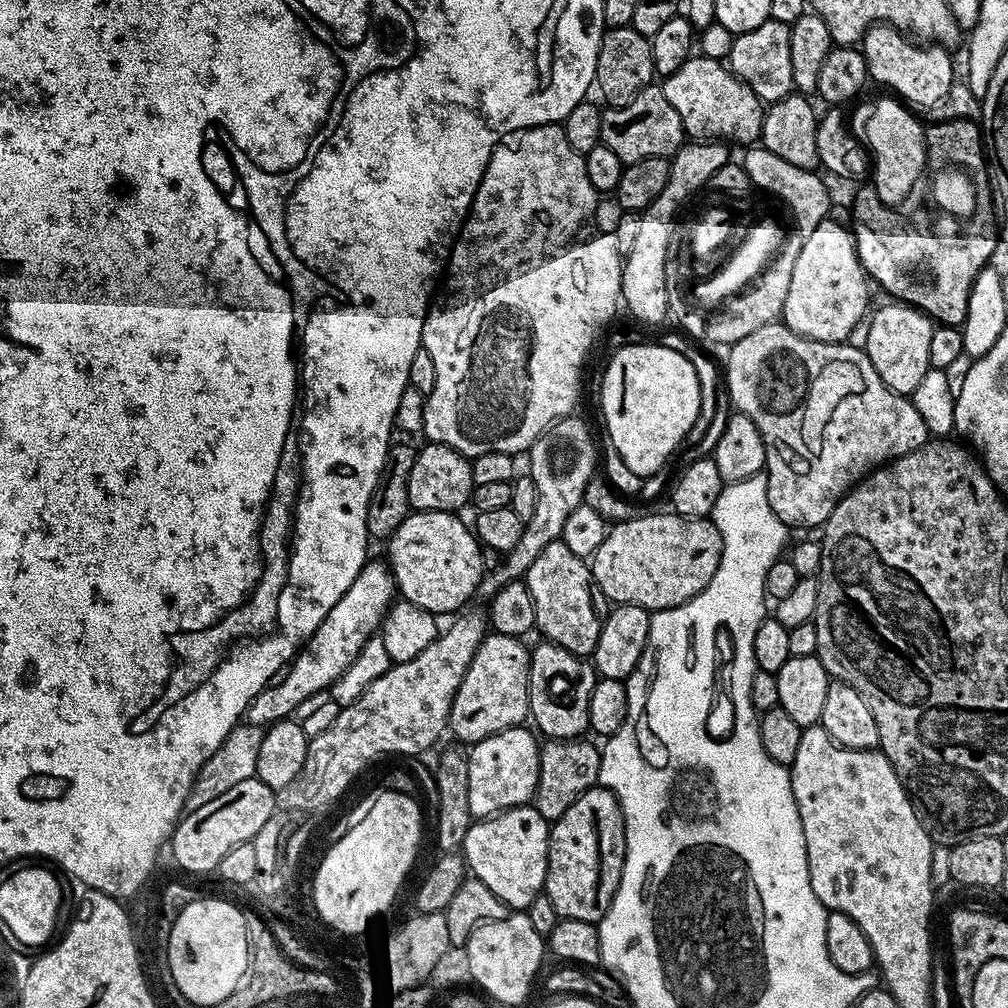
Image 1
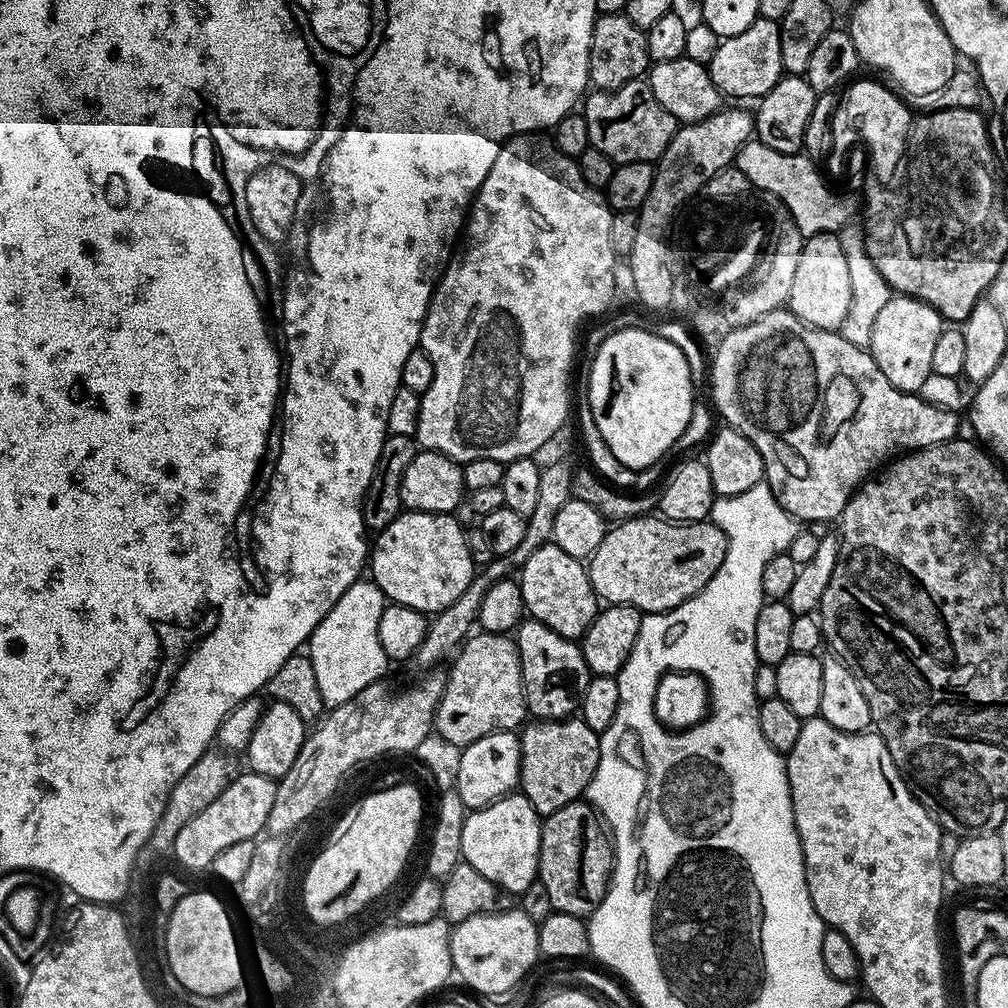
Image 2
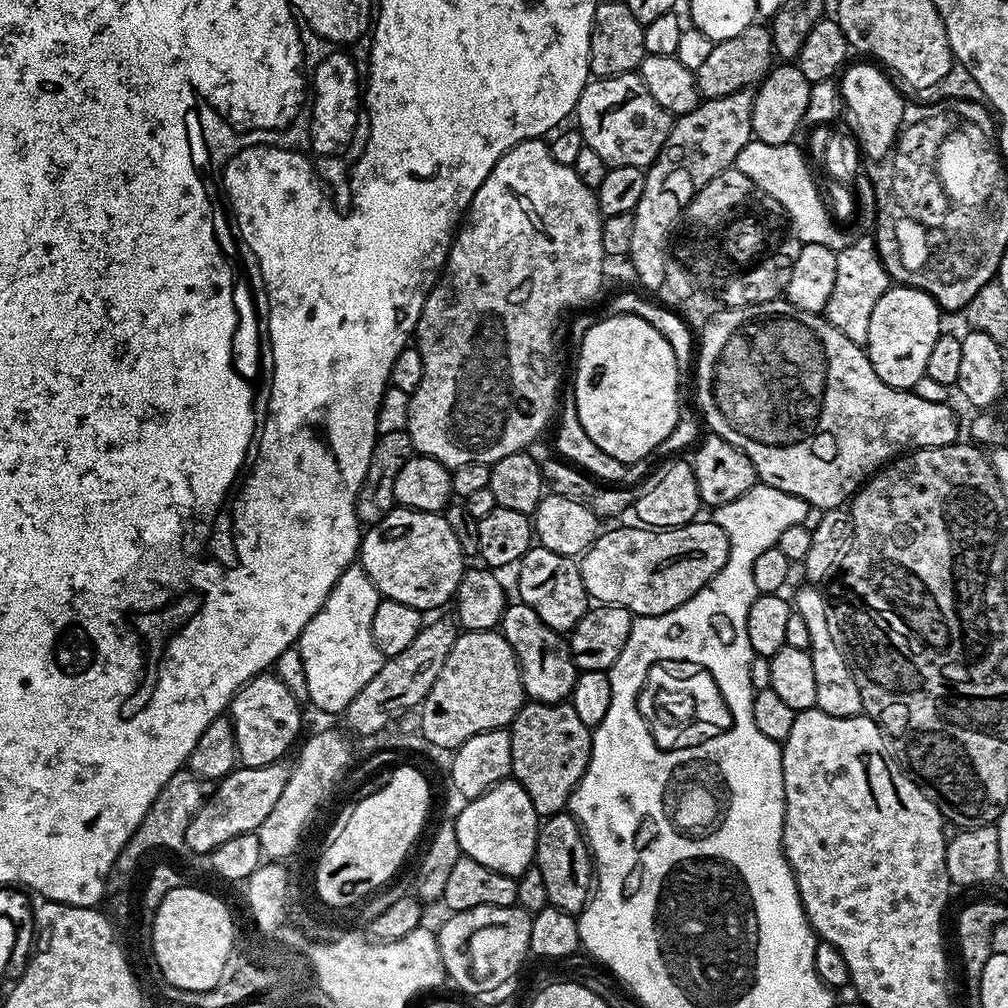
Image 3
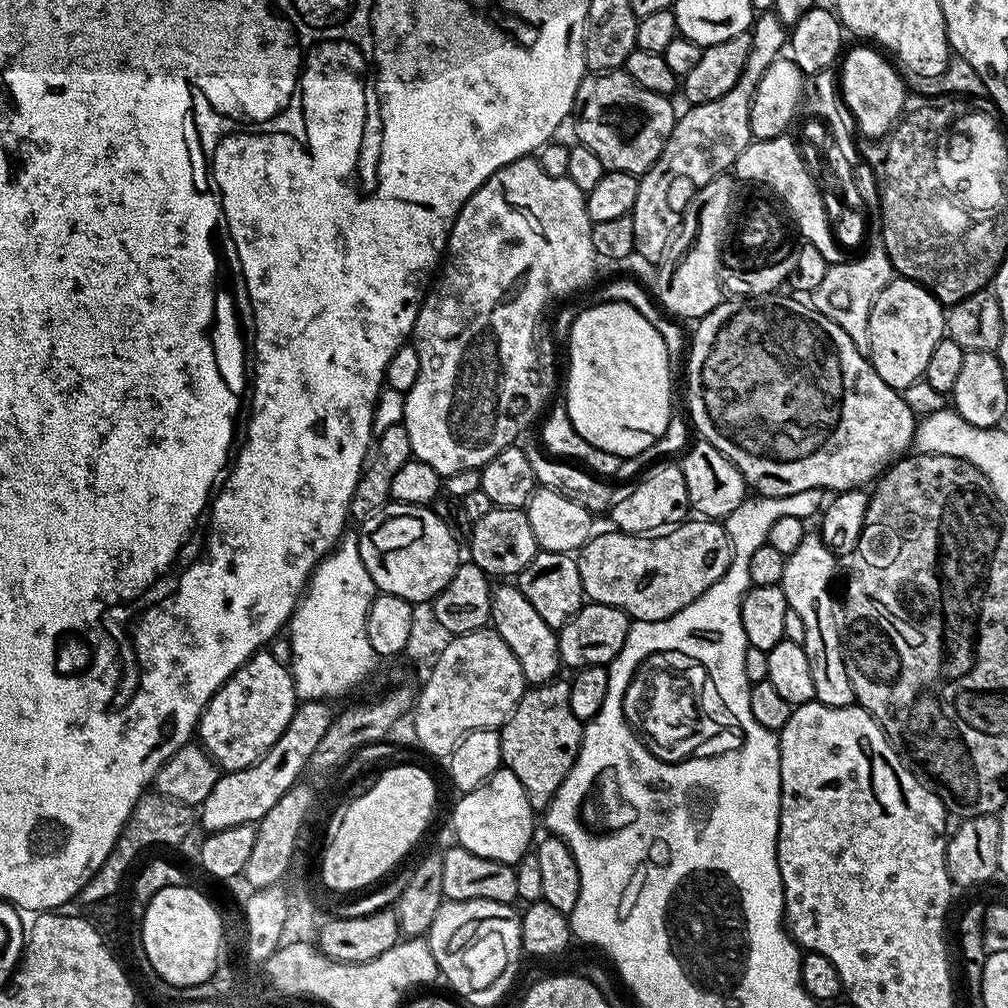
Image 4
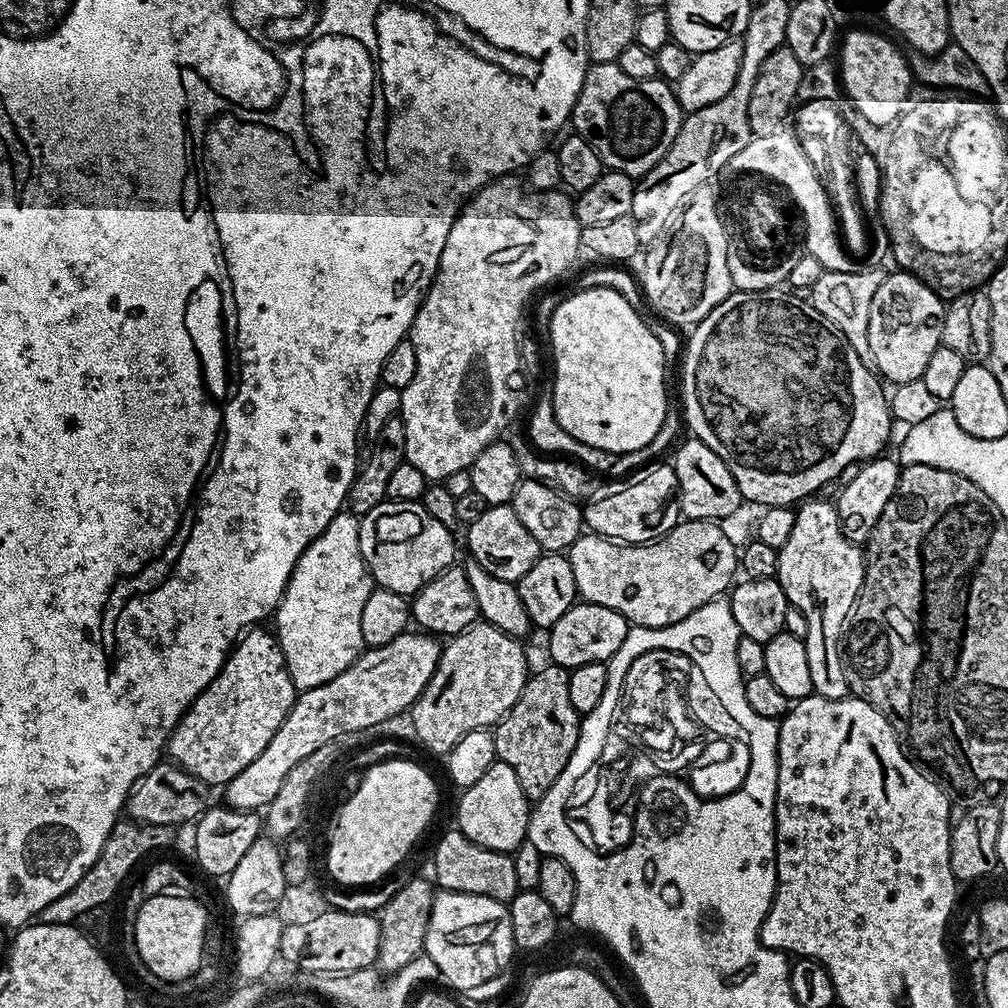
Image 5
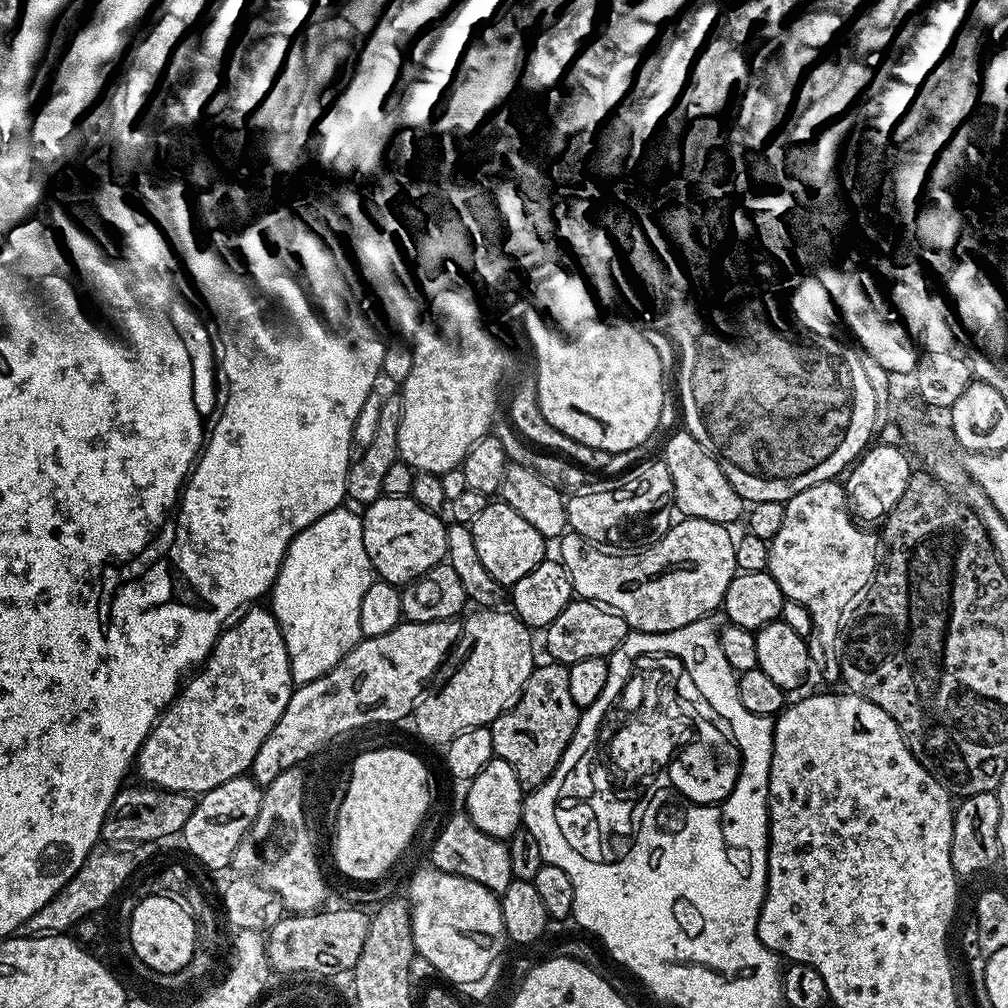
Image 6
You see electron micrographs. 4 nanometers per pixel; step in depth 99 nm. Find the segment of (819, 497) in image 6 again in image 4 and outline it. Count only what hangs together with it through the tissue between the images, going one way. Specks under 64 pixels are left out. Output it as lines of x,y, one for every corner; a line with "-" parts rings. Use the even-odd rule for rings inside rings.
805,535
802,546
785,559
785,572
779,582
784,589
789,609
802,618
806,626
803,645
810,658
810,674
814,678
815,703
835,708
853,707
856,695
846,674
842,628
838,623
838,604
832,601
832,579
836,576
838,557
822,543
819,535

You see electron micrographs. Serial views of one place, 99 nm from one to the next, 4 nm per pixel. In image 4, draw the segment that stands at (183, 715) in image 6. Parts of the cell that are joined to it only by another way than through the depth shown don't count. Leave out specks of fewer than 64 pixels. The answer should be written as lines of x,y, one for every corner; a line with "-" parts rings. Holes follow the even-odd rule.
272,650
254,653
210,698
200,716
199,743
224,772
237,772
262,759
296,713
298,697
289,665
268,651

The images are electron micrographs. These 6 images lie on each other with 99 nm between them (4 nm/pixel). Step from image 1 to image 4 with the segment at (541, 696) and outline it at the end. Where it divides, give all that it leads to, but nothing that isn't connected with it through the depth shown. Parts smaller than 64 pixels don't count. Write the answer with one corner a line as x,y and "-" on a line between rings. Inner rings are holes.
504,582
501,584
504,585
501,588
499,585
492,593
491,627
500,635
502,642
506,642
506,646
510,646
510,650
514,650
514,658
518,658
518,666
522,666
522,674
529,685
549,684
551,680
557,679
562,671
557,629
546,626
546,622
542,622
538,610
534,610
534,606
530,606
530,602
526,602
526,594
522,594
515,583

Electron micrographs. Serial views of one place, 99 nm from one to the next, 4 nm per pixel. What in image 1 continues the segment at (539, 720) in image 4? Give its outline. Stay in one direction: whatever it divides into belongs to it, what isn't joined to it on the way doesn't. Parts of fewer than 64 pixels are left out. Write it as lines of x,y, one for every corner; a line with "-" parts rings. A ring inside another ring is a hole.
588,738
575,740
548,740
540,744
540,765
538,766
538,786
534,797
534,807
542,818
549,822
562,818
586,790
597,787
600,778
601,749
596,748

